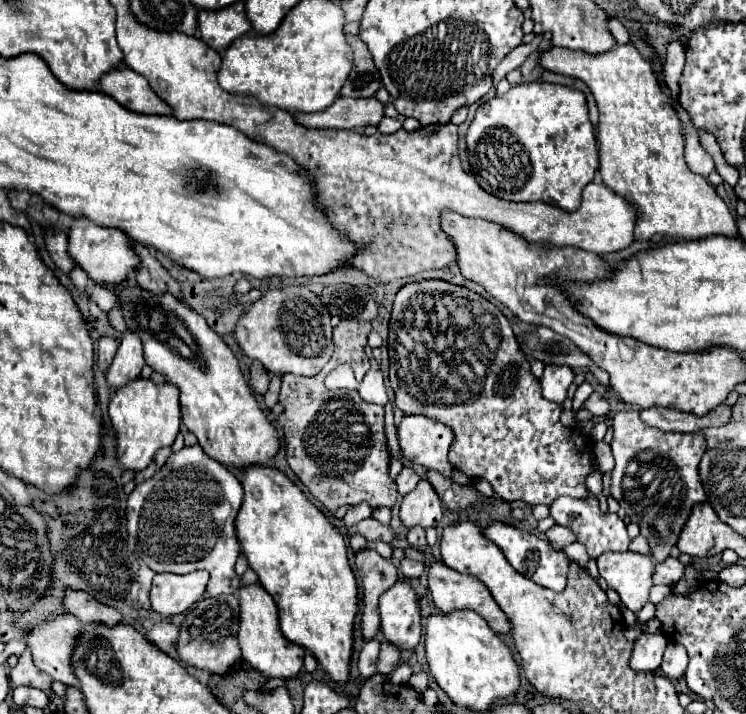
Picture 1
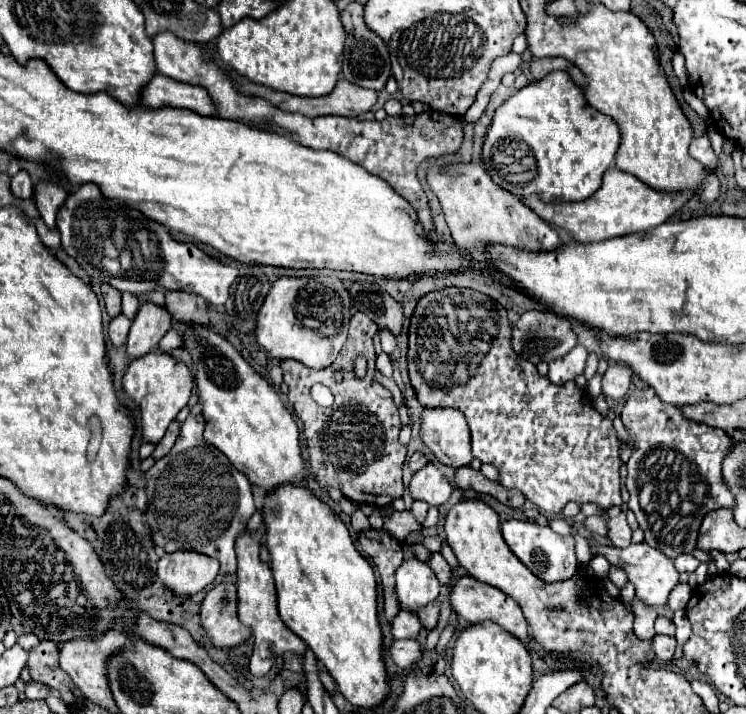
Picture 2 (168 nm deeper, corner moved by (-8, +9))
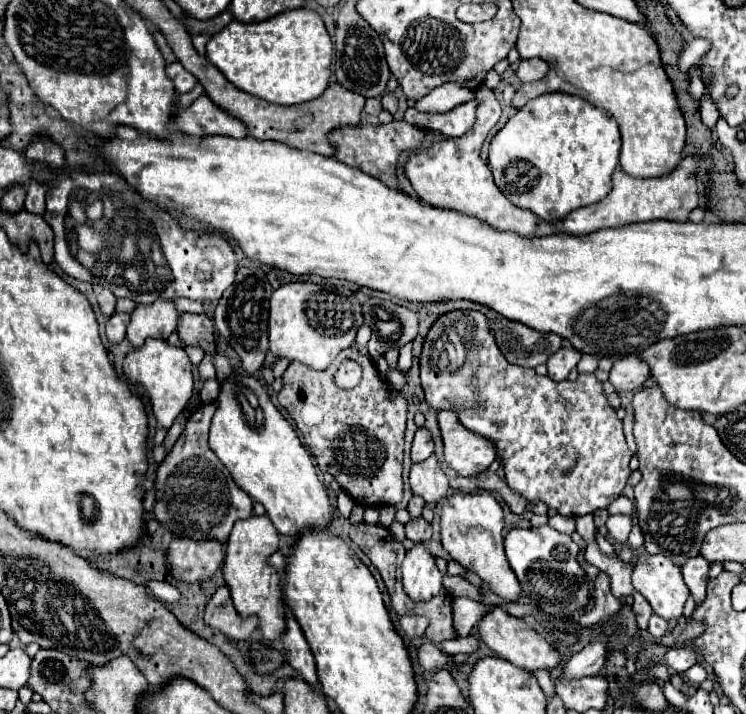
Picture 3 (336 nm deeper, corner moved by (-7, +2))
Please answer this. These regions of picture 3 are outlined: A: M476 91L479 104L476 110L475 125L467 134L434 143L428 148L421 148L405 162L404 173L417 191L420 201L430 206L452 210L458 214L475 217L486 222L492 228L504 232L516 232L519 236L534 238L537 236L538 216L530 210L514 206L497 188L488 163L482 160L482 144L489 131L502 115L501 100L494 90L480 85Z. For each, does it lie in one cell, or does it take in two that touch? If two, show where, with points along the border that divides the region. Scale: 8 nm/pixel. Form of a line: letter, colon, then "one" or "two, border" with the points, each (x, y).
A: one

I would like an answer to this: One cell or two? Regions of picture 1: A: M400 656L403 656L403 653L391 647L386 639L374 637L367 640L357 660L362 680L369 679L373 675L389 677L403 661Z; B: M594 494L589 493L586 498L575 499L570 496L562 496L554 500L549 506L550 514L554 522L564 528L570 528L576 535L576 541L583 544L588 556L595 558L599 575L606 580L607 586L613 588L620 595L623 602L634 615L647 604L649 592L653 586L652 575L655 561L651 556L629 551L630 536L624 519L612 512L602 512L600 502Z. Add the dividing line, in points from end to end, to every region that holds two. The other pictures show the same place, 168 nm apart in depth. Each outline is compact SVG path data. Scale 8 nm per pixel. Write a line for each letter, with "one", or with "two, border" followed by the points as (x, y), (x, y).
A: two, border (380, 638), (378, 657), (374, 665), (375, 674)
B: two, border (628, 551), (605, 551), (595, 558)

